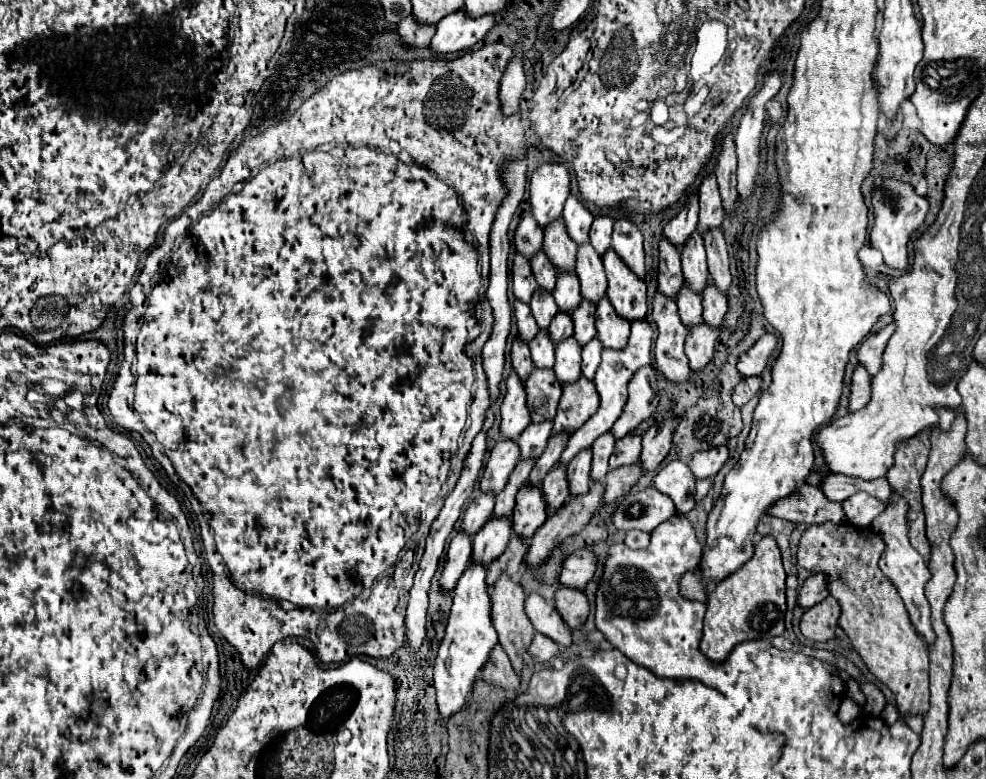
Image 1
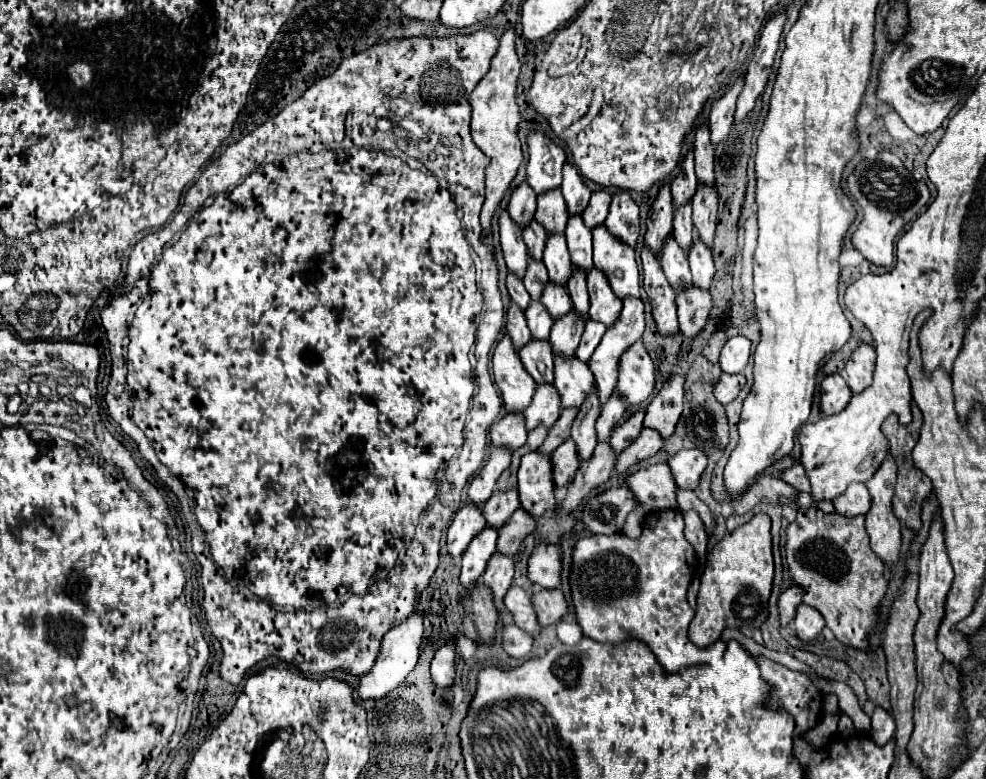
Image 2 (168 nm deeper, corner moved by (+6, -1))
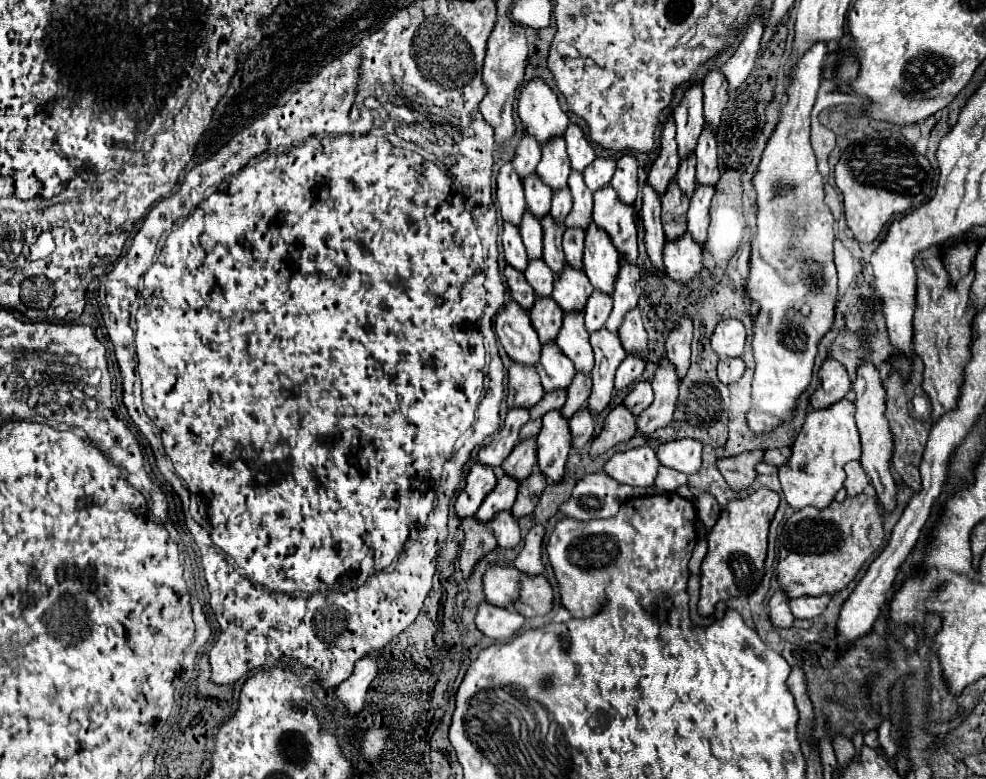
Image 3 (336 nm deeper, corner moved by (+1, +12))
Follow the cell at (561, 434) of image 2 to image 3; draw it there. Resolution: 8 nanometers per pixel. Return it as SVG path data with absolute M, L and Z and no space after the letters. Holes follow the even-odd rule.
M577 373L575 381L573 381L571 387L567 389L567 403L563 405L561 415L563 415L565 419L571 419L579 409L583 409L585 403L587 403L589 391L591 391L591 377L581 377L581 375Z

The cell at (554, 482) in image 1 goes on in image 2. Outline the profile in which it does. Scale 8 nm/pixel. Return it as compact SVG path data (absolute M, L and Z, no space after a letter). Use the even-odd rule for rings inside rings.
M570 438L556 448L556 452L552 454L552 464L554 464L554 484L558 488L564 488L566 484L570 484L580 466L578 450L574 442L570 442Z

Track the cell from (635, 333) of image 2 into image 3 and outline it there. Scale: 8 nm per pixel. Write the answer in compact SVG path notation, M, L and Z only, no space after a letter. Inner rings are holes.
M621 261L621 271L619 271L619 277L615 283L615 293L613 293L613 311L605 323L607 331L611 331L611 333L619 331L625 313L629 313L631 309L637 307L639 295L641 295L639 267L623 265L623 261Z

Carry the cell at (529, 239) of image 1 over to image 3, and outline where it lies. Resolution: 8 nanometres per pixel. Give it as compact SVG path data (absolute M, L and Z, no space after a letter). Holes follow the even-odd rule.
M523 133L523 139L521 139L519 149L517 149L517 155L515 155L515 159L513 159L513 169L515 169L515 173L517 173L521 179L525 179L525 177L529 177L529 175L535 173L539 161L541 161L541 149L539 149L537 141L531 141L531 137L527 137L527 135Z

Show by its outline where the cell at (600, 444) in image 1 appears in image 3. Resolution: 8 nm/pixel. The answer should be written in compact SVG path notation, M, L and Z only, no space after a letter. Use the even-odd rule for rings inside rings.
M627 355L623 359L623 363L619 365L619 369L617 369L617 375L615 375L615 391L623 391L629 385L635 385L641 379L643 369L645 369L645 361L641 357Z

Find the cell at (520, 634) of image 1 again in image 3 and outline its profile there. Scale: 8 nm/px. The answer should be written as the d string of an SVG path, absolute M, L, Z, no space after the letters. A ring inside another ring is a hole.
M499 513L495 521L491 521L491 529L497 539L497 547L515 549L519 545L519 525L511 517L511 513Z

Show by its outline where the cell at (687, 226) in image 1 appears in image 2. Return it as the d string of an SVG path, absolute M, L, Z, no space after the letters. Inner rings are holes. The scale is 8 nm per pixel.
M688 150L686 158L682 160L682 168L680 168L678 176L672 178L672 182L670 182L674 206L682 206L682 204L690 202L694 196L696 184L698 184L698 178L694 174L694 156L692 156L692 150Z

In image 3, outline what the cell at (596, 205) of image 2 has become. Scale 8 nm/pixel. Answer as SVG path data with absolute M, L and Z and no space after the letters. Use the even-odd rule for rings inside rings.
M597 159L591 163L591 169L587 169L587 173L583 173L583 177L591 191L599 191L599 189L611 185L613 173L615 173L613 159Z

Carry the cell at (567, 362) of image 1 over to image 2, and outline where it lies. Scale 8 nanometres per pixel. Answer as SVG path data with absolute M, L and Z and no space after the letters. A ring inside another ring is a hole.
M570 310L566 318L558 318L558 322L554 322L550 330L550 342L554 354L574 356L582 332L584 332L584 322L578 322L578 318L574 318L574 310Z

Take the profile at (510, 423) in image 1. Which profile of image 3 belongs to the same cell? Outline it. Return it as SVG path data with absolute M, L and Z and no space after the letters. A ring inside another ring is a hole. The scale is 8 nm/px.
M515 301L499 311L495 319L495 333L511 361L533 367L539 363L541 343L529 321L529 313L519 309Z

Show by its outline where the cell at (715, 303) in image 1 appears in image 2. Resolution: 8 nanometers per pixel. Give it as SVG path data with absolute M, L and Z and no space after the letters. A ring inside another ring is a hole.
M696 238L688 250L688 262L692 270L692 282L704 290L710 288L710 282L714 278L714 262L712 262L712 252L710 248Z

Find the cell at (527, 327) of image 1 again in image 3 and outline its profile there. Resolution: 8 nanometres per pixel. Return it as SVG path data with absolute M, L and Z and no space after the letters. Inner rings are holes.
M505 225L503 229L503 251L511 267L515 267L517 271L527 269L527 253L523 249L523 241L519 237L519 231L511 229L511 225Z

